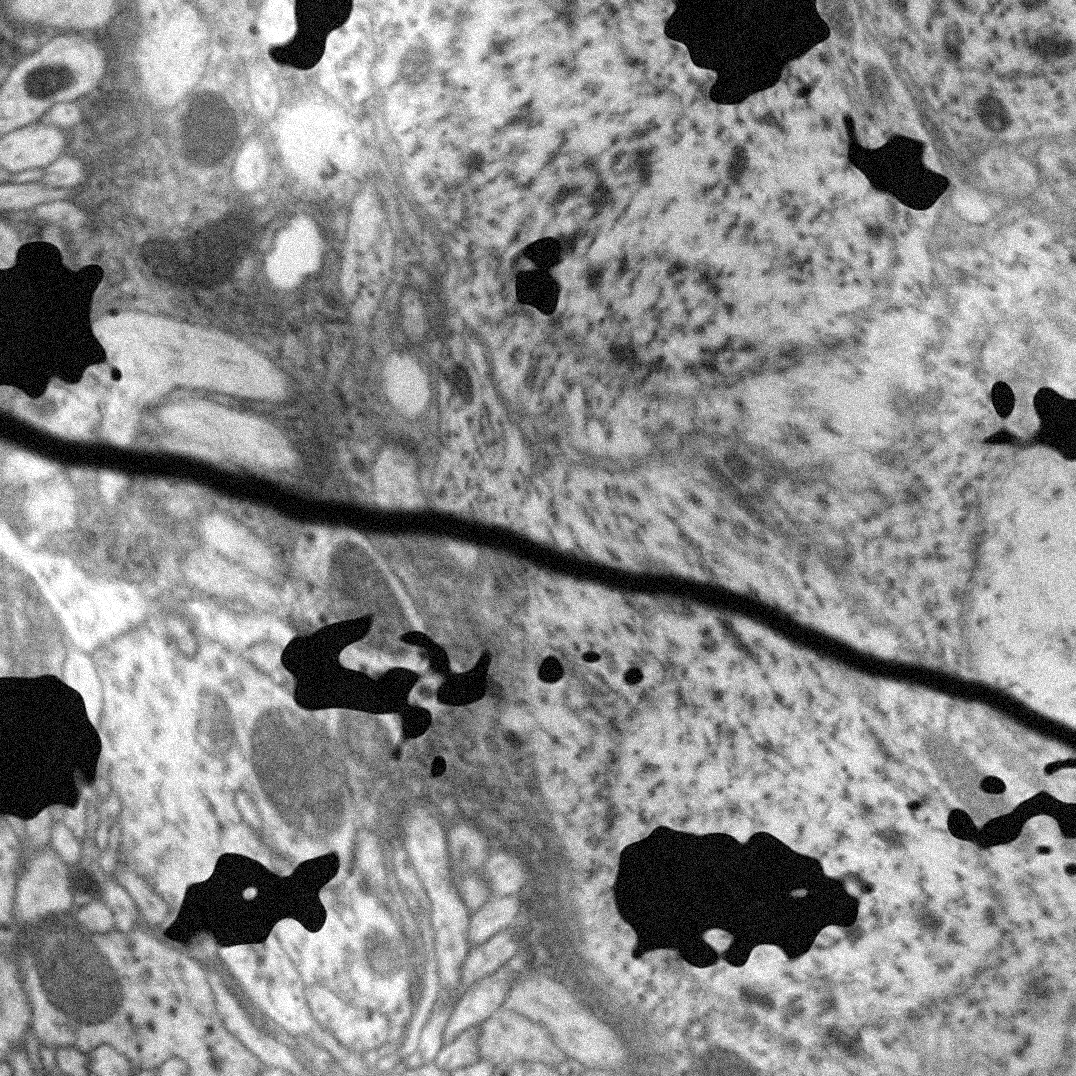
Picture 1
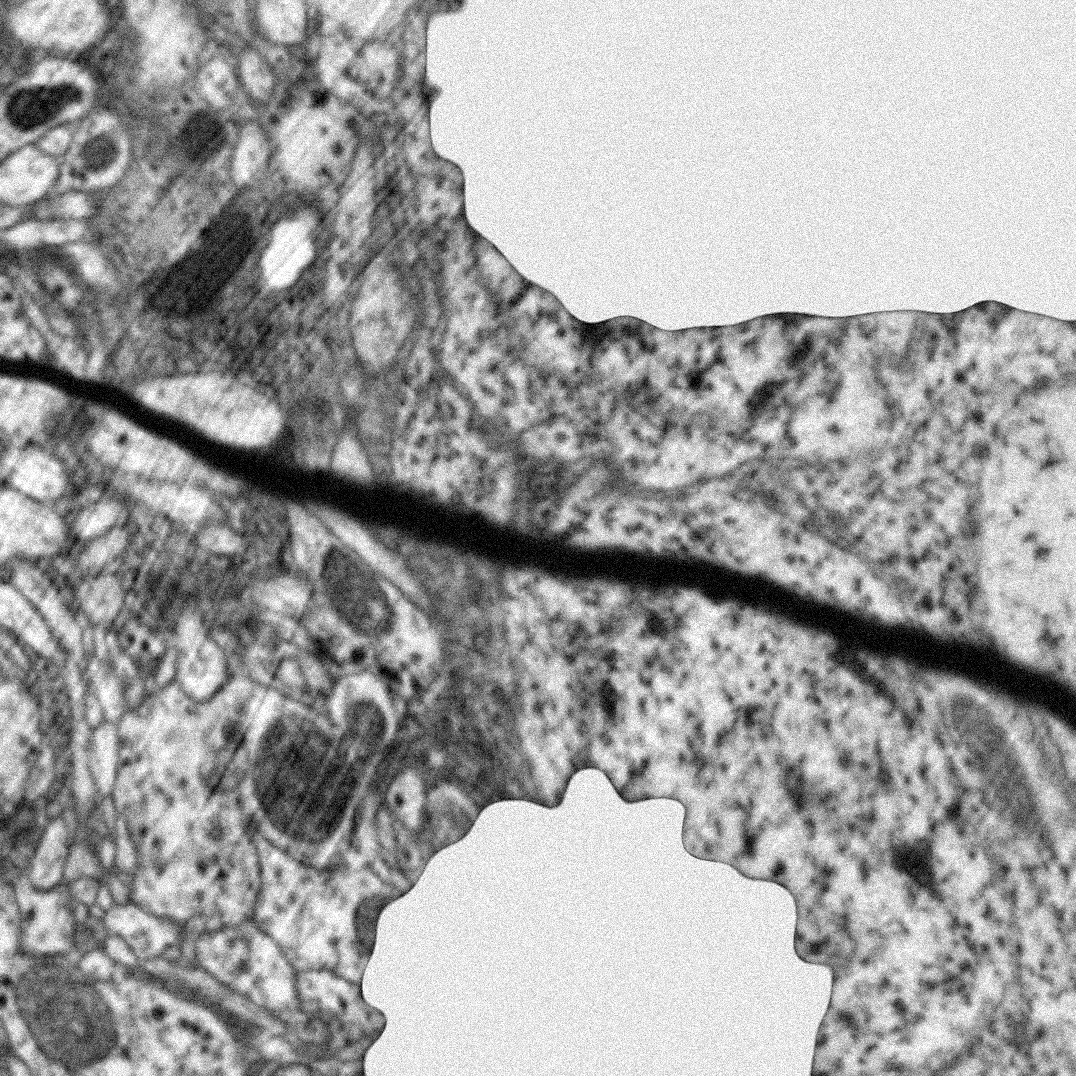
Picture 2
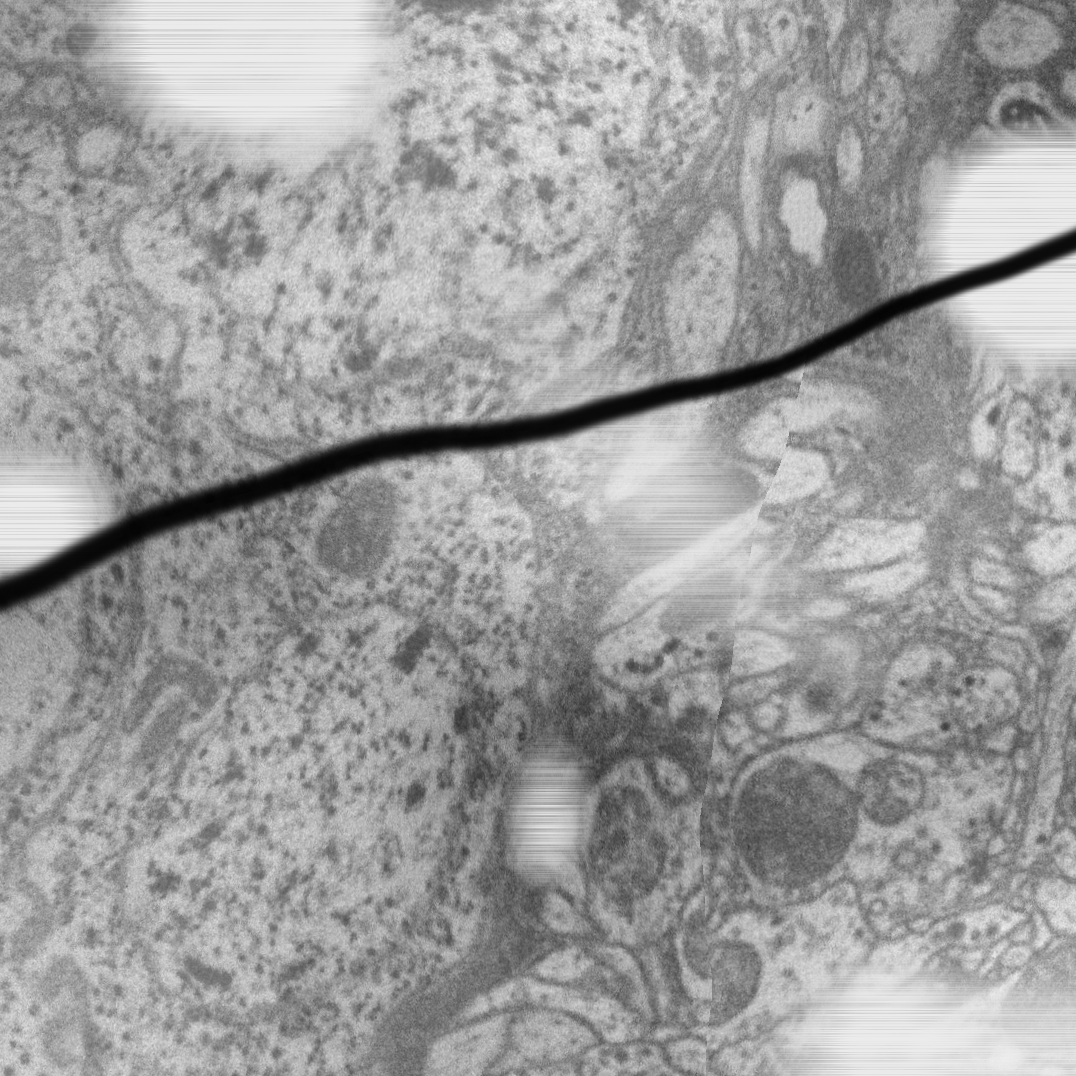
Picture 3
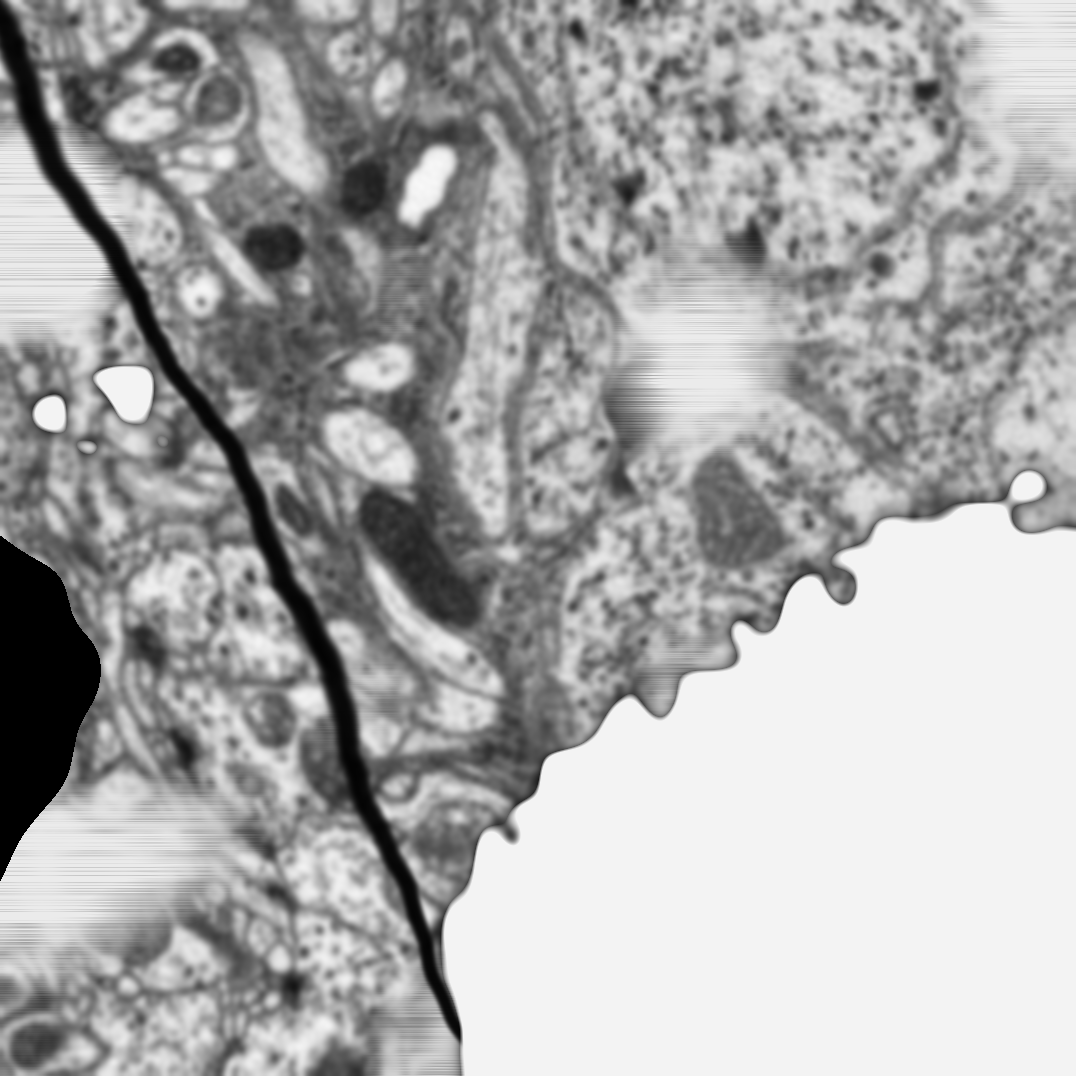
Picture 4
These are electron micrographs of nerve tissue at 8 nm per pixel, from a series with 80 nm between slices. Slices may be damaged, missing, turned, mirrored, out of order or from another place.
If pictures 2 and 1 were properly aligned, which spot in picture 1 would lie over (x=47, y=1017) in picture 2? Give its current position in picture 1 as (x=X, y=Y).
(x=58, y=969)

